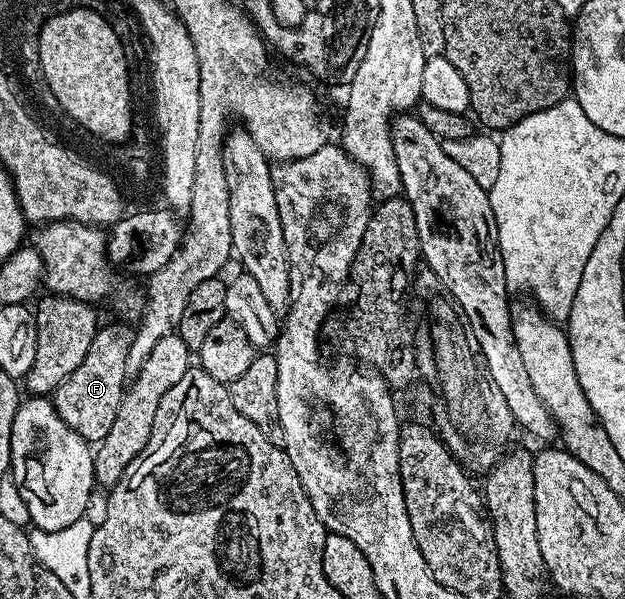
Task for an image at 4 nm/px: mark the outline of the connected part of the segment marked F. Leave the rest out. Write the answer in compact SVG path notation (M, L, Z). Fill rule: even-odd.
M130 323L122 324L126 325L103 324L92 339L92 347L88 347L88 355L84 355L84 363L80 363L80 367L76 367L76 371L72 371L72 375L68 375L68 379L64 379L64 383L60 383L60 387L56 387L52 394L58 417L64 419L64 423L68 423L68 427L72 427L76 435L91 443L100 442L104 435L108 435L108 430L116 419L116 411L120 411L122 394L128 384L128 347L132 347L135 326Z

